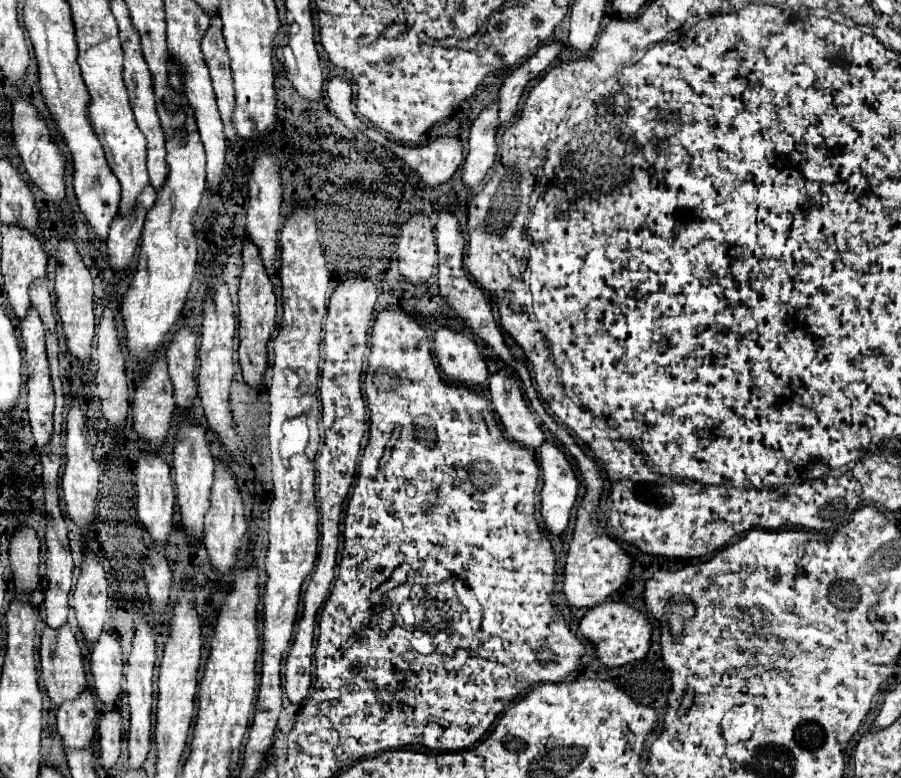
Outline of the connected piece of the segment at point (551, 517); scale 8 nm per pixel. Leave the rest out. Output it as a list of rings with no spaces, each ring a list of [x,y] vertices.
[[[552,441],[542,443],[540,447],[540,471],[542,471],[542,491],[540,491],[540,515],[544,521],[544,527],[548,535],[560,537],[568,525],[570,509],[574,507],[576,493],[578,493],[578,479],[572,471],[570,461],[562,453],[560,447],[556,447]]]

